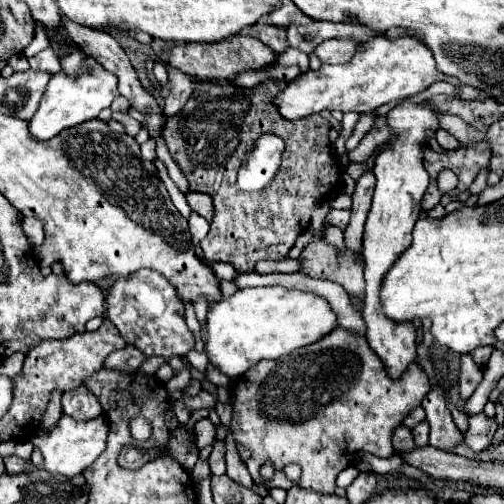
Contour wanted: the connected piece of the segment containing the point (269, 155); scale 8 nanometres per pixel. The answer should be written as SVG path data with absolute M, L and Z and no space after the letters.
M263 134L247 153L241 169L237 187L243 191L261 191L277 173L285 148L284 141L273 134Z

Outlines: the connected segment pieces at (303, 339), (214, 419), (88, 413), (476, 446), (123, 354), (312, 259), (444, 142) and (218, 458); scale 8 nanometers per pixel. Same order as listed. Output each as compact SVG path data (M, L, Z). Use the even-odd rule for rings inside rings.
M253 287L253 289L239 289L233 297L225 297L223 301L211 305L207 315L207 333L209 341L205 343L205 353L209 361L221 369L231 379L241 377L249 367L253 367L261 359L279 359L289 355L291 351L317 343L327 333L337 327L337 317L325 297L307 291L289 291L285 287Z
M209 411L209 419L201 419L195 423L197 443L213 443L215 441L215 427L219 427L221 421L219 421L219 415L215 411Z
M85 387L65 391L61 397L61 405L63 405L65 415L79 421L89 421L103 413L101 405L97 405L97 399Z
M485 413L473 415L473 417L469 417L469 429L465 433L465 443L473 451L479 453L491 443L491 437L493 437L495 431L497 431L495 417L487 417Z
M127 345L125 349L119 349L115 351L107 361L105 361L105 367L111 367L111 369L121 369L121 371L127 371L131 373L135 367L139 367L143 361L147 359L147 355L143 355L137 347L133 345Z
M315 237L301 253L301 263L301 273L341 283L349 295L359 295L363 299L363 261L357 261L351 249L345 247L343 253L337 253L323 237Z
M443 129L437 131L437 143L439 143L443 149L457 149L457 147L459 147L459 141L457 141L451 133L447 133L447 131L443 131Z
M216 441L213 450L208 458L210 471L214 475L224 475L226 473L225 463L225 443L224 441Z

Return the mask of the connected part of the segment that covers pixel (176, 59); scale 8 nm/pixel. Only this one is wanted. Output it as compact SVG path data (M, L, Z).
M235 35L219 43L187 43L185 47L173 47L169 55L169 65L181 69L199 79L233 79L243 71L261 71L277 61L277 53L265 43L253 37Z

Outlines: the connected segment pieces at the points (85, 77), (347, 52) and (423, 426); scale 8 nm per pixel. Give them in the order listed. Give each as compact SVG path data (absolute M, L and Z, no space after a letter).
M93 59L85 61L85 69L77 75L67 75L59 71L49 79L49 85L39 101L39 109L29 119L29 131L41 141L53 139L67 127L95 119L101 113L101 109L111 107L117 95L117 77L113 77L113 73L109 73L107 69L101 69L101 65L97 65Z
M347 37L329 39L315 49L315 55L321 59L321 63L345 63L345 61L351 61L359 45L361 43L357 39L347 39Z
M421 421L411 433L413 433L417 447L425 447L429 443L429 423L427 421Z

